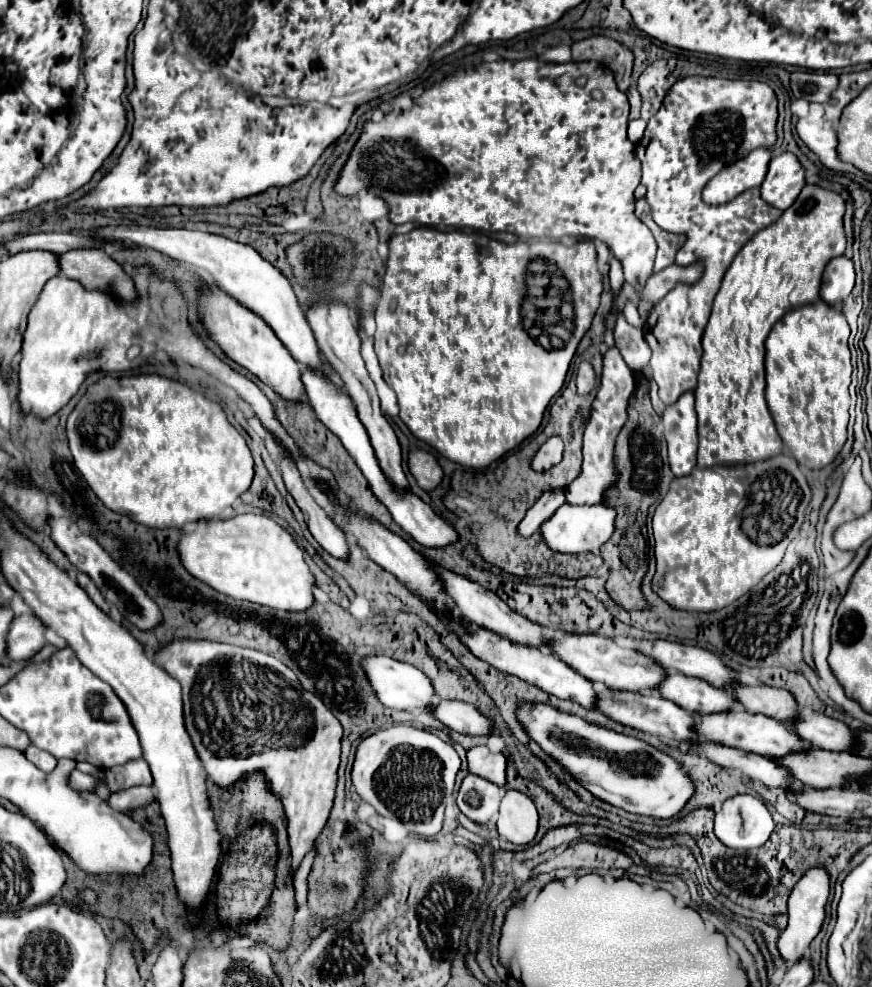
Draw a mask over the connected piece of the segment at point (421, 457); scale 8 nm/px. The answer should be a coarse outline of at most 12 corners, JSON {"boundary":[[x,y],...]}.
{"boundary":[[421,449],[409,453],[409,471],[431,493],[443,479],[437,459]]}

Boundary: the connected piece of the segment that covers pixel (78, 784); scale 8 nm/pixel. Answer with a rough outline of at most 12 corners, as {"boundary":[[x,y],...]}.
{"boundary":[[77,771],[71,773],[75,791],[93,793],[97,779]]}

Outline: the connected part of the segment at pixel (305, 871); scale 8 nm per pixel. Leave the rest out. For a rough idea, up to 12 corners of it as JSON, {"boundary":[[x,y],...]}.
{"boundary":[[315,846],[294,875],[298,908],[307,902],[307,878],[315,858]]}

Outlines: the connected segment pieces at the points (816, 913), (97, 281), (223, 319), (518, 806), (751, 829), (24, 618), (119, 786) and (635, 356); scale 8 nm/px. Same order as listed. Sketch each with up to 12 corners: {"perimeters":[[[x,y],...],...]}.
{"perimeters":[[[813,867],[791,889],[777,943],[791,961],[809,953],[825,921],[829,877]],[[101,247],[57,253],[61,275],[121,301],[131,277]],[[201,295],[213,341],[279,397],[309,403],[301,369],[259,315]],[[507,791],[497,831],[515,845],[537,833],[537,809],[531,797]],[[753,795],[727,799],[715,835],[733,849],[767,843],[775,823]],[[19,615],[7,637],[9,659],[29,661],[45,645],[45,625]],[[143,759],[107,769],[111,793],[151,785]],[[623,315],[615,347],[633,371],[649,365],[651,349],[641,329]]]}

